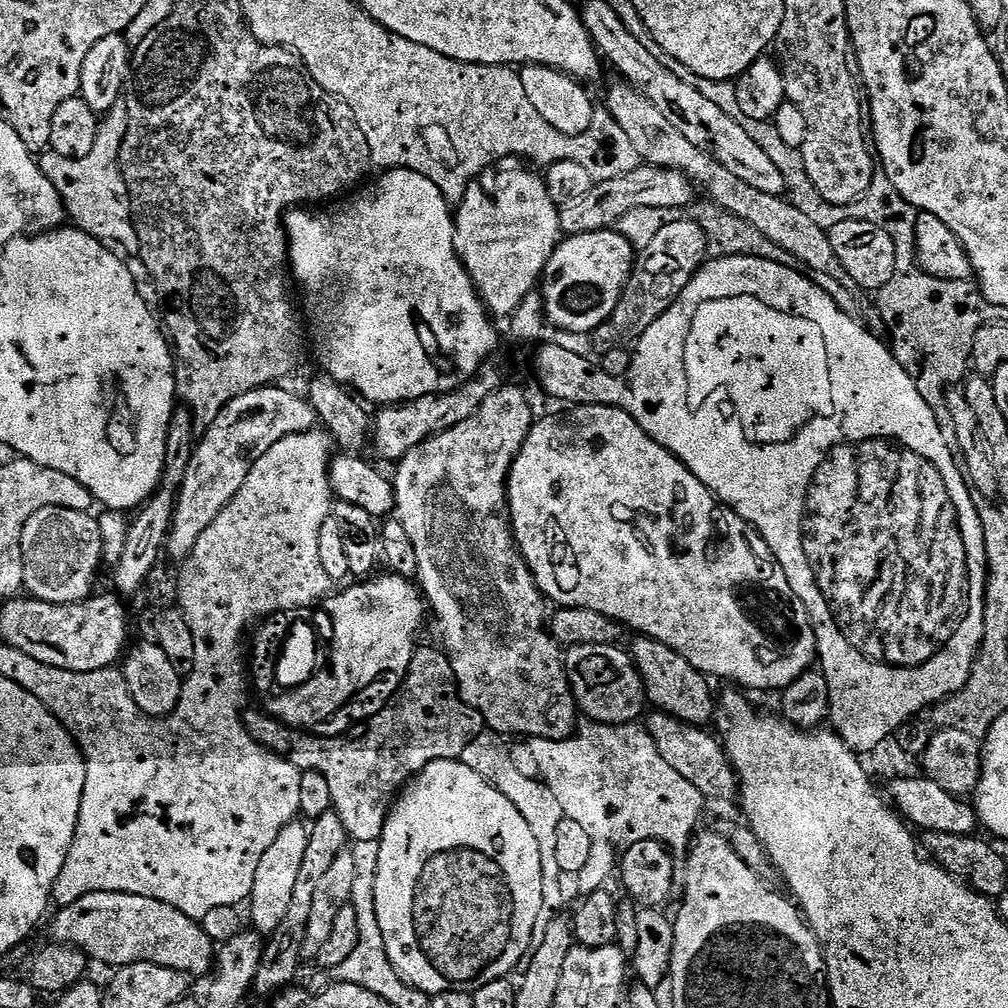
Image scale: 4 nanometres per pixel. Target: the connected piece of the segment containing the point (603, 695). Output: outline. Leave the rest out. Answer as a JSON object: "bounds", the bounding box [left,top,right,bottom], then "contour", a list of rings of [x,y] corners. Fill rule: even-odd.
{"bounds":[566,644,646,724],"contour":[[[607,644],[606,646],[578,646],[567,649],[566,664],[580,666],[580,693],[572,690],[581,713],[584,712],[589,721],[598,724],[630,724],[639,721],[645,711],[646,704],[638,704],[638,682],[640,671],[623,647]],[[598,676],[616,676],[612,682],[598,680]]]}

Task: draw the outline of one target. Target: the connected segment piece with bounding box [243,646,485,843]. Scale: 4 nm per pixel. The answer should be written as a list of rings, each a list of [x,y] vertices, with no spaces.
[[[417,647],[406,669],[406,675],[408,675],[408,677],[405,678],[404,685],[401,686],[400,693],[396,696],[396,705],[394,705],[393,708],[386,709],[384,716],[374,717],[365,728],[356,728],[353,732],[346,733],[345,736],[312,736],[316,734],[309,734],[304,730],[289,728],[287,724],[274,719],[274,717],[268,715],[267,711],[264,710],[260,710],[260,712],[245,711],[243,713],[243,726],[245,730],[247,730],[263,748],[269,748],[276,756],[282,757],[283,760],[288,760],[295,768],[300,769],[301,773],[308,774],[308,772],[317,772],[317,774],[324,779],[324,784],[328,787],[328,796],[332,799],[331,807],[338,814],[338,818],[342,818],[342,826],[346,826],[349,837],[355,842],[379,841],[380,835],[384,833],[384,823],[388,820],[389,811],[404,785],[407,784],[417,772],[422,771],[430,762],[434,762],[435,760],[459,760],[464,747],[476,737],[477,732],[485,727],[483,716],[481,716],[479,712],[475,712],[475,710],[461,698],[456,683],[456,675],[452,673],[452,663],[448,661],[447,655],[445,655],[439,647],[436,648]]]

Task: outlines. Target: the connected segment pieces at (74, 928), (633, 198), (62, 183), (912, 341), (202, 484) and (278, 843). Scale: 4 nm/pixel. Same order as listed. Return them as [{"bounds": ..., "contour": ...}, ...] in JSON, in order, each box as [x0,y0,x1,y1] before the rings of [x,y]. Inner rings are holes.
[{"bounds":[51,892,214,978],"contour":[[[95,892],[78,898],[78,902],[61,907],[59,911],[52,920],[51,939],[74,945],[95,963],[97,960],[100,964],[113,964],[116,970],[125,968],[127,964],[157,964],[191,978],[204,978],[213,971],[214,946],[212,948],[211,938],[200,929],[197,921],[182,914],[182,910],[174,910],[174,906],[166,902],[142,898],[138,894]]]},{"bounds":[560,164,695,237],"contour":[[[639,164],[628,174],[594,184],[582,199],[565,205],[560,211],[560,230],[567,237],[607,231],[628,212],[638,208],[687,209],[695,201],[694,190],[695,183],[680,171]]]},{"bounds":[38,106,140,254],"contour":[[[117,106],[110,112],[110,118],[112,124],[101,123],[97,127],[94,150],[90,150],[86,158],[66,158],[48,150],[39,157],[38,163],[42,174],[60,195],[67,219],[75,227],[96,240],[103,240],[105,244],[115,246],[121,253],[136,254],[139,253],[140,247],[132,221],[132,203],[128,197],[126,182],[120,173],[120,147],[128,129],[128,115],[123,106]]]},{"bounds":[878,262,986,453],"contour":[[[908,262],[880,288],[878,299],[880,316],[892,331],[892,355],[908,371],[918,394],[930,406],[948,449],[959,453],[958,437],[954,435],[948,409],[948,393],[969,375],[975,332],[986,323],[986,317],[980,313],[982,296],[977,285],[966,280],[939,280],[923,270],[912,272],[912,262]]]},{"bounds":[167,386,317,562],"contour":[[[284,386],[255,388],[234,398],[234,402],[227,404],[218,418],[214,418],[214,422],[203,429],[186,469],[180,495],[176,497],[176,510],[168,536],[167,555],[171,558],[173,556],[177,562],[183,561],[192,552],[205,527],[238,494],[239,488],[246,482],[246,476],[251,472],[252,464],[274,442],[317,427],[316,412],[309,401],[303,395],[295,396],[280,387]]]},{"bounds":[250,822,309,934],"contour":[[[300,822],[288,824],[270,842],[270,846],[258,862],[258,870],[254,874],[254,886],[250,897],[252,904],[251,927],[260,934],[279,933],[282,918],[290,908],[294,898],[294,885],[298,883],[298,870],[302,870],[302,858],[306,858],[309,829],[300,825]]]}]

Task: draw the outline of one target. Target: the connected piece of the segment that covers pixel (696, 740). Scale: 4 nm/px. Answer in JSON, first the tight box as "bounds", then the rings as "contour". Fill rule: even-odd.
{"bounds":[646,710,738,801],"contour":[[[659,710],[651,713],[653,716],[646,721],[648,733],[654,738],[658,746],[658,754],[686,778],[686,782],[696,786],[709,801],[728,800],[738,792],[738,777],[736,770],[728,758],[727,751],[703,727],[695,724],[684,724],[678,718],[669,716]]]}

